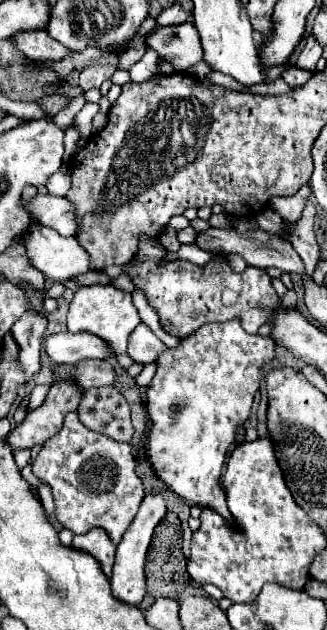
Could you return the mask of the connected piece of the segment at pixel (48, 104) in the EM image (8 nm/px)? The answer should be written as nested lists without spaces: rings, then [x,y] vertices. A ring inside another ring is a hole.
[[[47,96],[47,98],[39,100],[37,104],[39,104],[43,110],[47,110],[49,114],[57,114],[61,108],[65,108],[65,106],[69,104],[69,100],[63,98],[63,96]]]

